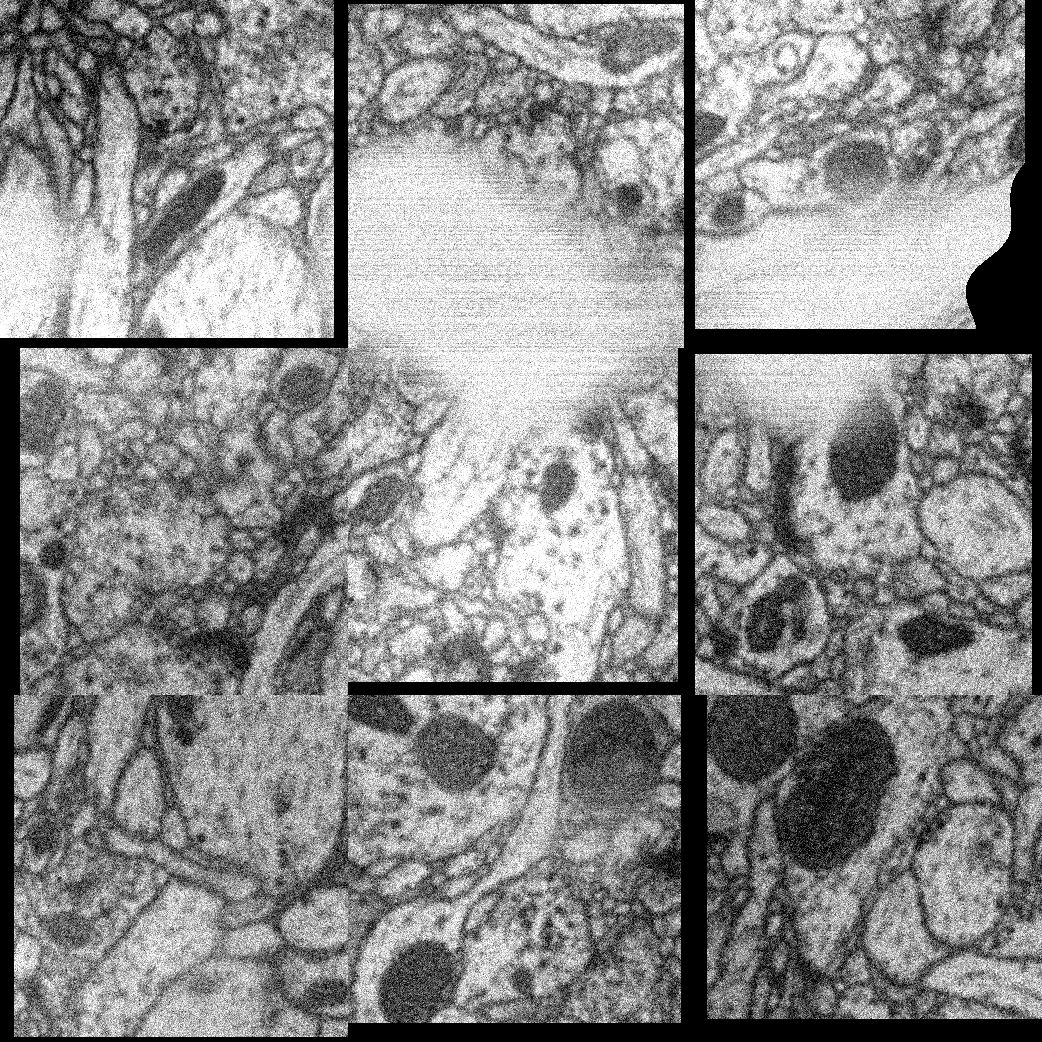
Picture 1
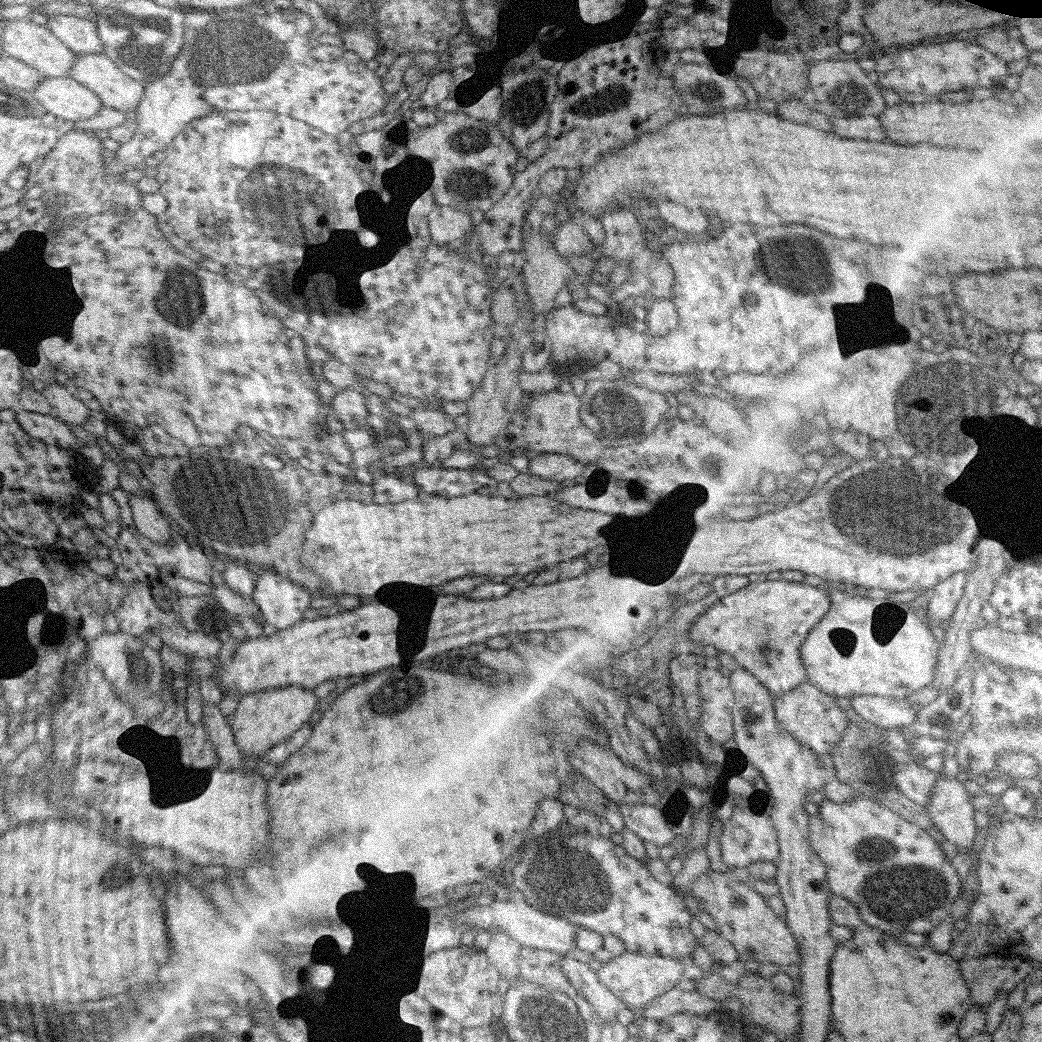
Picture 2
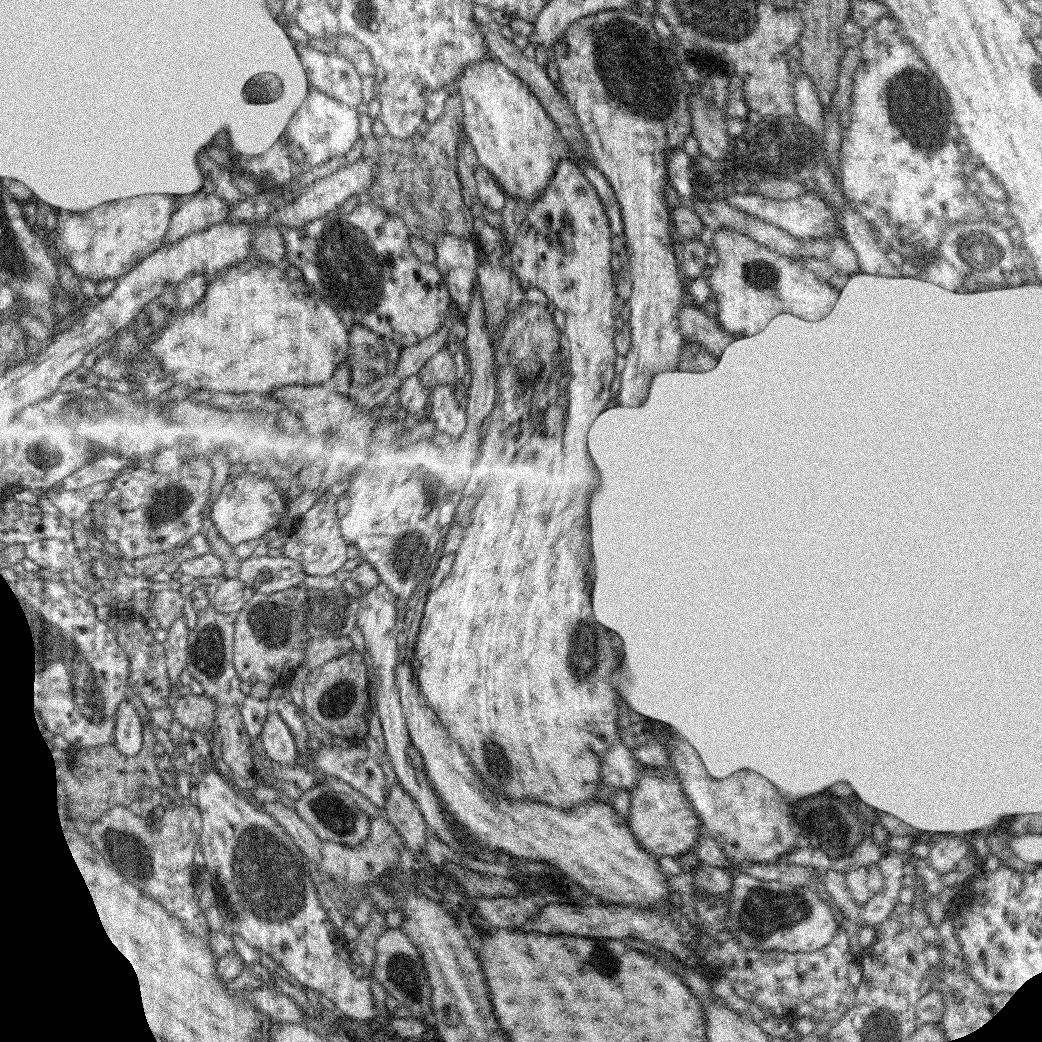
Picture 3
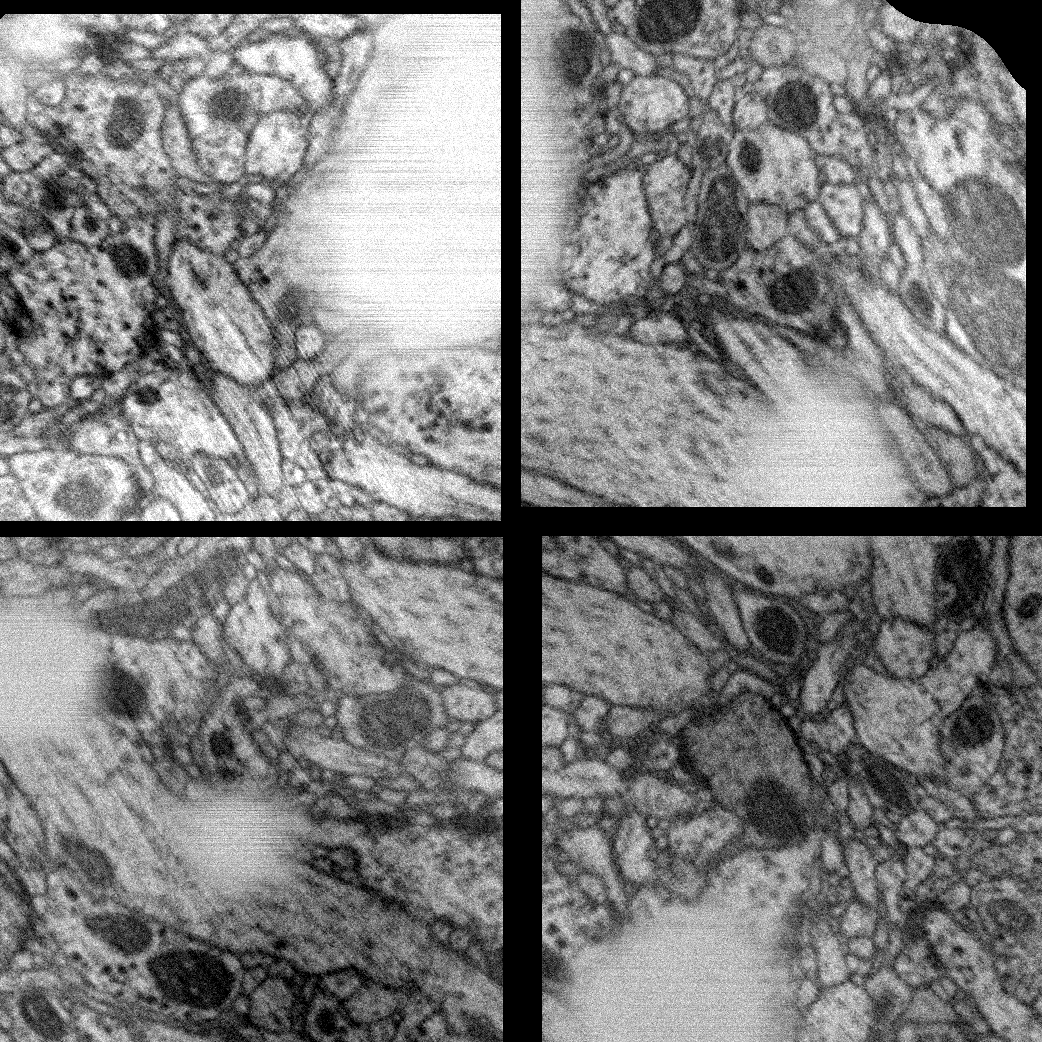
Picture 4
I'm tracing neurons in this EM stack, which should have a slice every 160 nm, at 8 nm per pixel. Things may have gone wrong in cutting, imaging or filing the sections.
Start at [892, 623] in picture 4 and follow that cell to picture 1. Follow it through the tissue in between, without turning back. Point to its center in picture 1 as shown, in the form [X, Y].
[139, 809]

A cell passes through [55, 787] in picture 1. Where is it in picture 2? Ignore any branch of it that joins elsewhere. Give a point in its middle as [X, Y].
[235, 605]

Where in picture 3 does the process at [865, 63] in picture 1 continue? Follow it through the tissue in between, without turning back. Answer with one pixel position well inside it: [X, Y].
[276, 739]

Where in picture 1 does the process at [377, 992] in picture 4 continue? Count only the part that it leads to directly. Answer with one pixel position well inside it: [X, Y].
[32, 501]

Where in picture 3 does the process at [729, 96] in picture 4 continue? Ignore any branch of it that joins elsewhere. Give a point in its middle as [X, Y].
[206, 565]

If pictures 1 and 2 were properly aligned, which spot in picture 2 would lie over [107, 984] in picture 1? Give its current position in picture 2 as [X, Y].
[98, 758]

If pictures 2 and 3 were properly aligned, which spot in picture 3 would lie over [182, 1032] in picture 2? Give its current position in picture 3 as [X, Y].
[430, 957]

